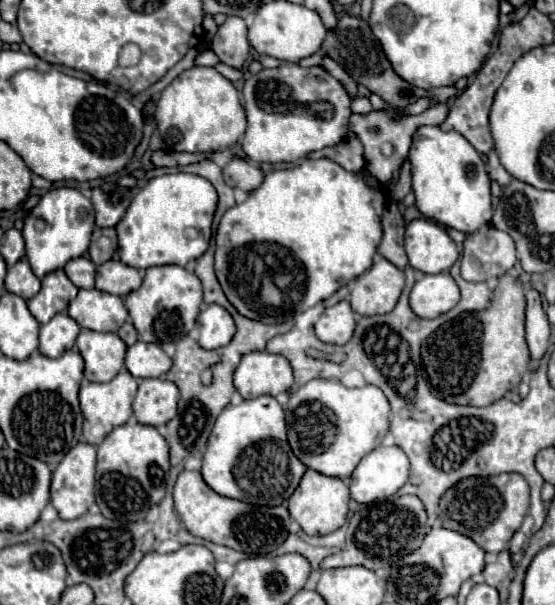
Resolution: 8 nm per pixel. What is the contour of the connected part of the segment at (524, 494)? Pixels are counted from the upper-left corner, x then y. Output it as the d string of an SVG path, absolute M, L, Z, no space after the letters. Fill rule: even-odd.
M500 474L490 478L464 478L440 500L440 522L444 528L470 536L484 552L502 552L512 534L520 528L530 506L530 488L520 474Z

